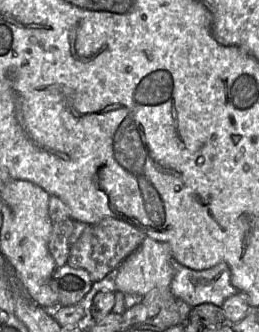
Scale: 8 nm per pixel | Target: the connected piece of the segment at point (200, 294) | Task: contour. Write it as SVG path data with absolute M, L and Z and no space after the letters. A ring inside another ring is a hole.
M172 259L174 276L170 284L172 294L192 308L211 303L221 307L226 299L239 290L230 281L229 266L221 262L204 270L192 270Z

